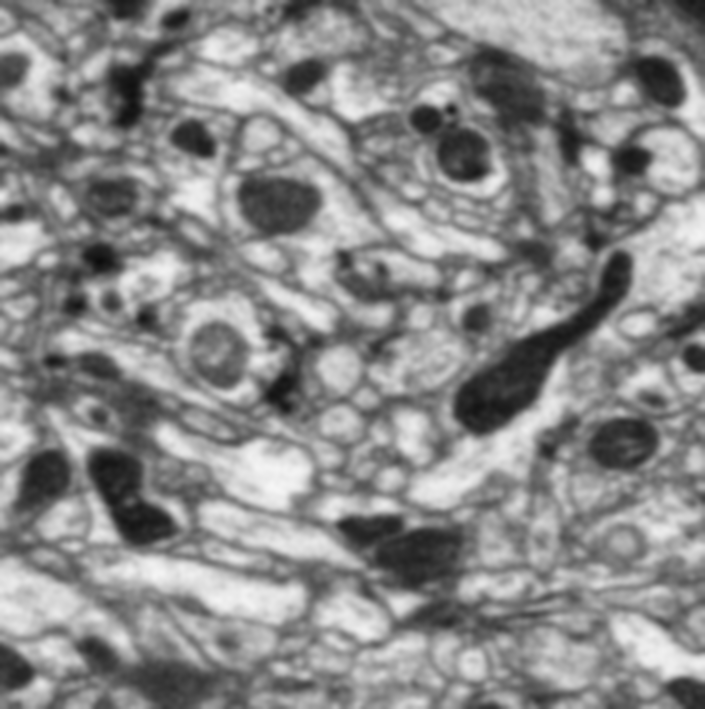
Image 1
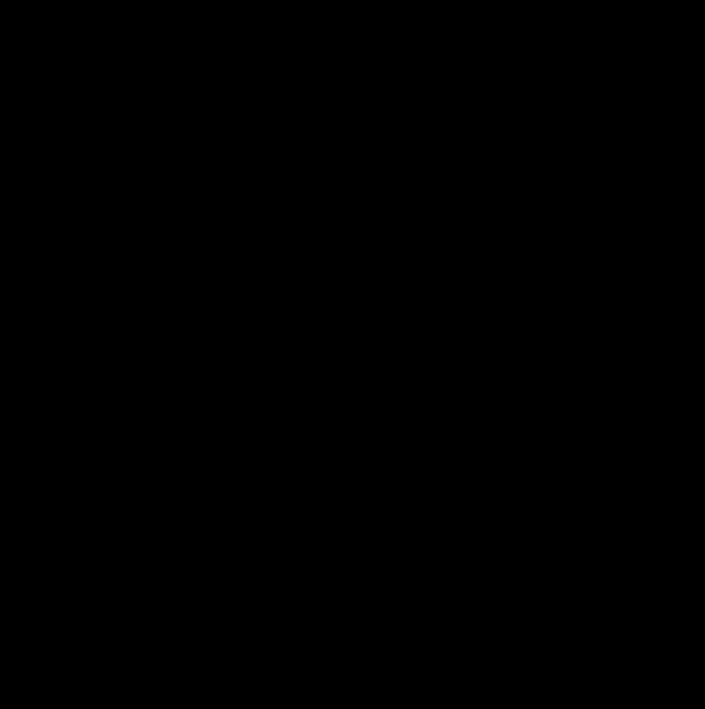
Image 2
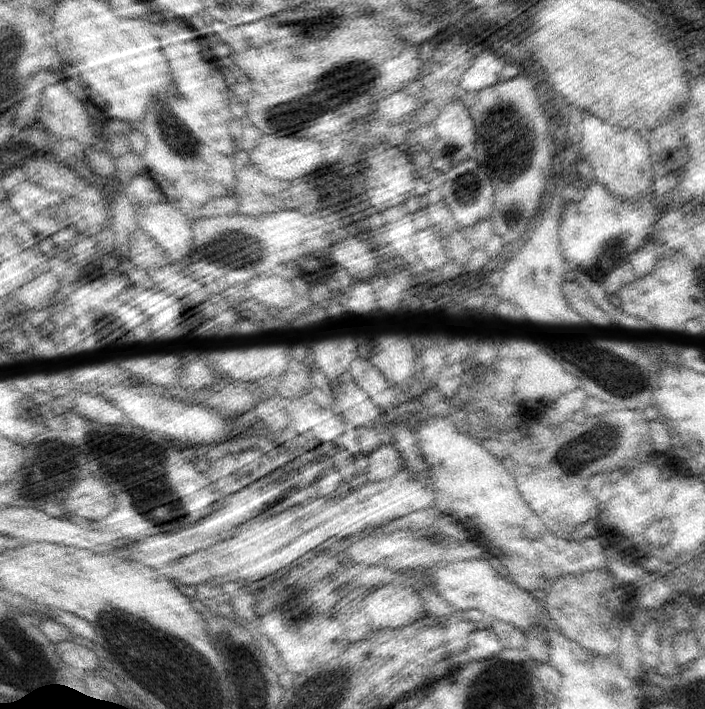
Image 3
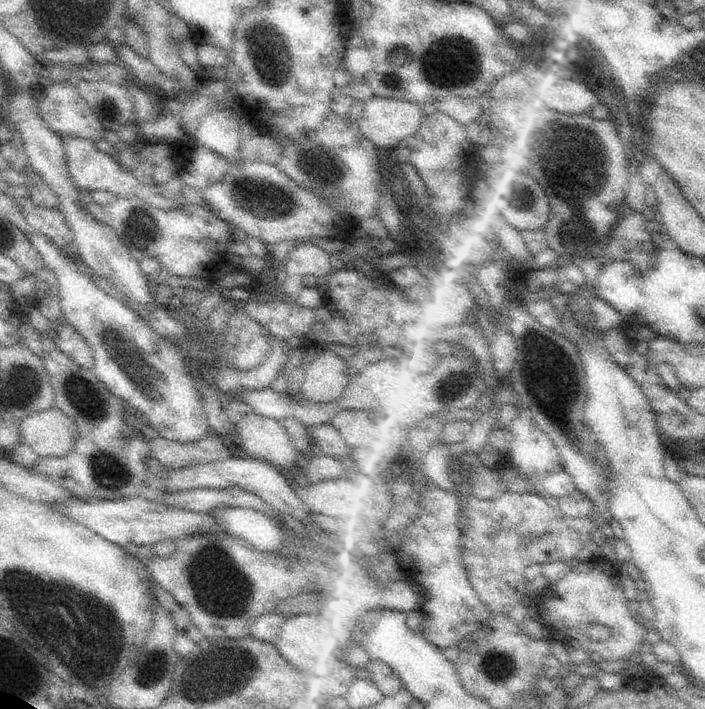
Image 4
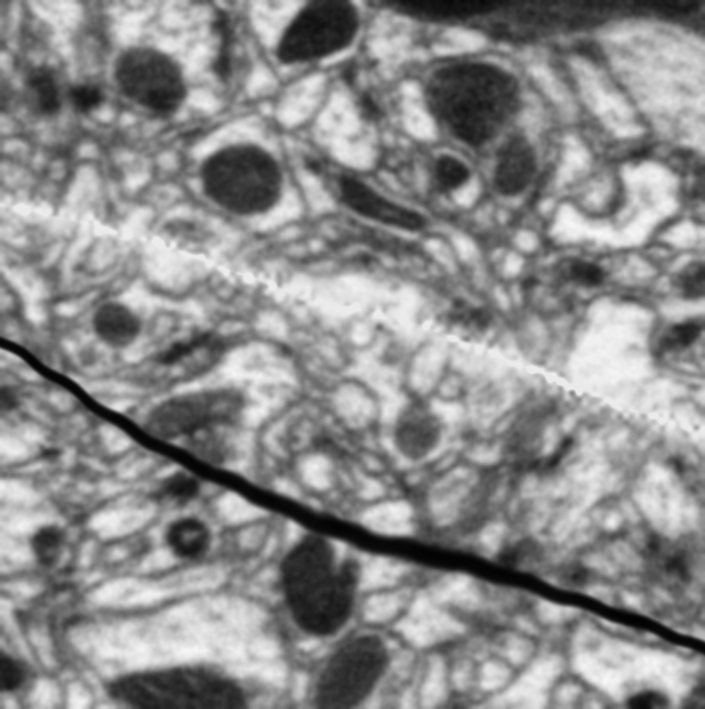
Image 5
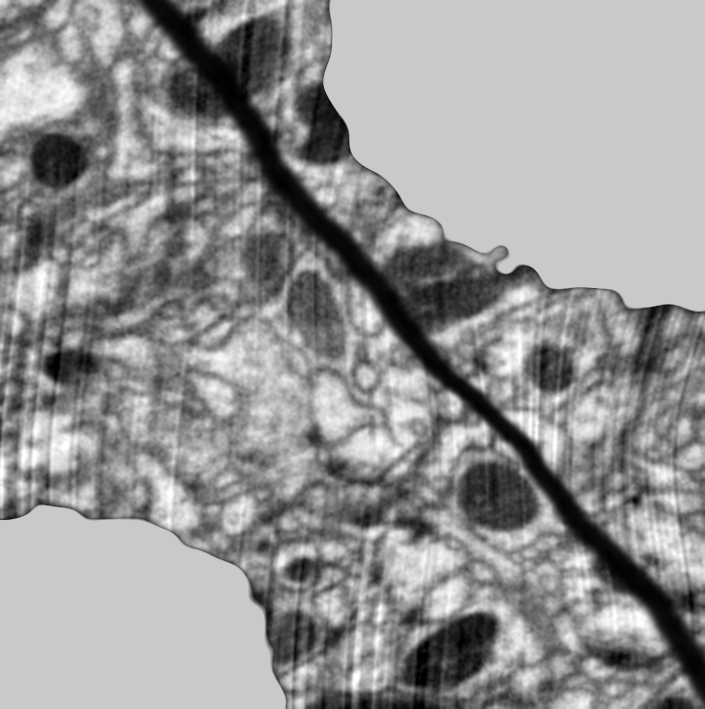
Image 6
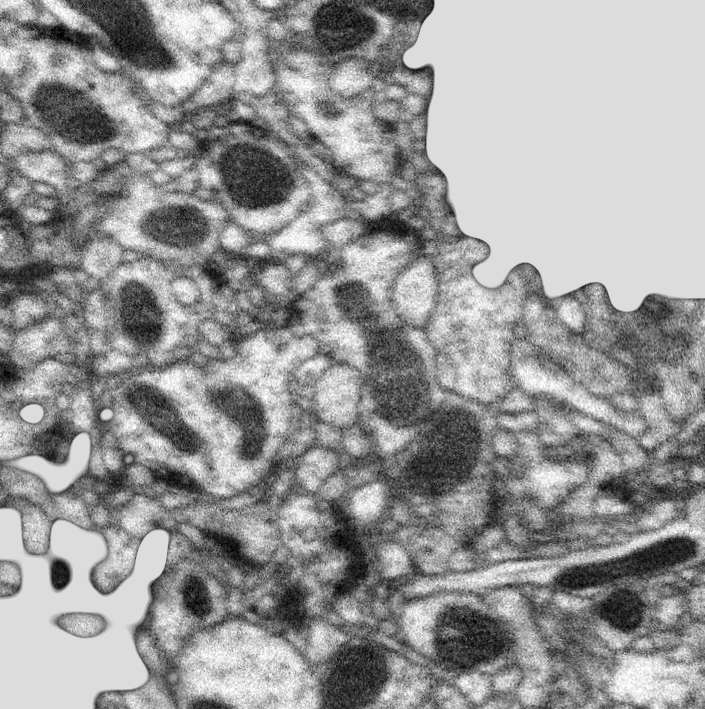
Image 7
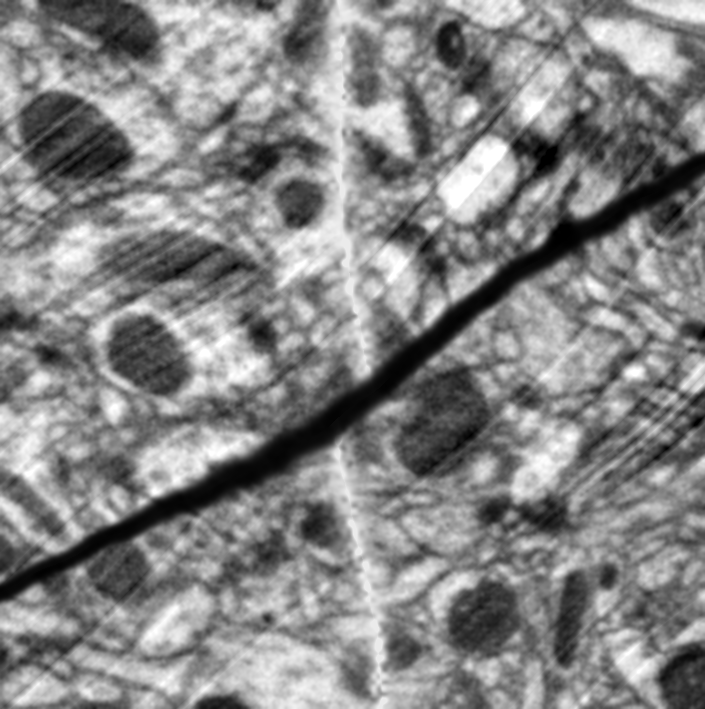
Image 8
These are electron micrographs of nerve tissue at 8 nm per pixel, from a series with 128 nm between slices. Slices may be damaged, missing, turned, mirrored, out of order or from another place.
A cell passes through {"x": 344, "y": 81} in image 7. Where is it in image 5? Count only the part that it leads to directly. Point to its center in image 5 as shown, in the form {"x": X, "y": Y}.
{"x": 298, "y": 102}

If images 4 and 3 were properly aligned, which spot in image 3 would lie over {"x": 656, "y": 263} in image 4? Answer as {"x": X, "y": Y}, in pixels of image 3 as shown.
{"x": 596, "y": 210}

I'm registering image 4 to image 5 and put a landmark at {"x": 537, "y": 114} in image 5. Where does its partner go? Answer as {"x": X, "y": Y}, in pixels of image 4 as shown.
{"x": 616, "y": 182}

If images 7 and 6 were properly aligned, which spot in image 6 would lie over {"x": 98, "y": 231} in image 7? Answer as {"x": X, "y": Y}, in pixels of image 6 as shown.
{"x": 596, "y": 427}

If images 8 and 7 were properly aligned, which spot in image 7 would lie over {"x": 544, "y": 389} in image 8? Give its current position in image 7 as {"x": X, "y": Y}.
{"x": 552, "y": 424}

